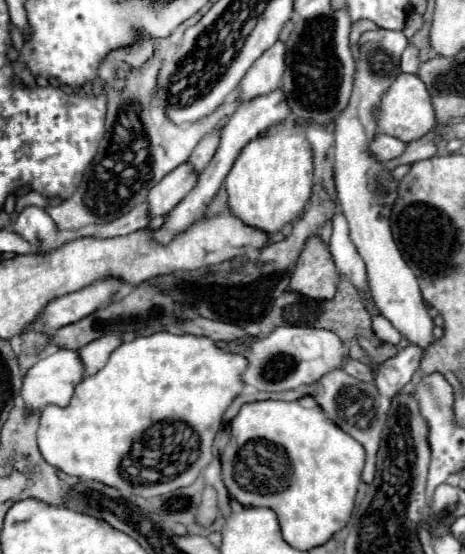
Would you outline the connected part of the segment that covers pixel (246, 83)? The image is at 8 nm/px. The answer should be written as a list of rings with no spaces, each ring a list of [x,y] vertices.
[[[276,42],[270,50],[266,50],[254,66],[240,80],[240,102],[250,102],[260,94],[270,94],[280,86],[284,74],[284,44]]]

